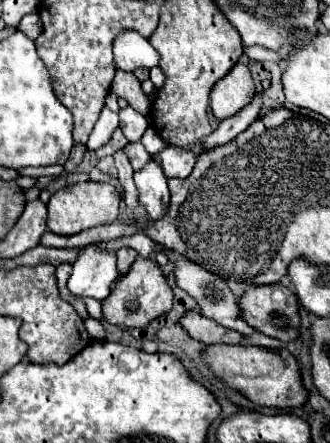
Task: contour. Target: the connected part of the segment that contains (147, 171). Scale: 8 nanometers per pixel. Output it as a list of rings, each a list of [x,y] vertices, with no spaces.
[[[150,161],[140,171],[134,171],[134,183],[138,189],[138,205],[146,209],[150,219],[160,219],[166,213],[170,193],[166,177],[160,173],[156,161]]]

